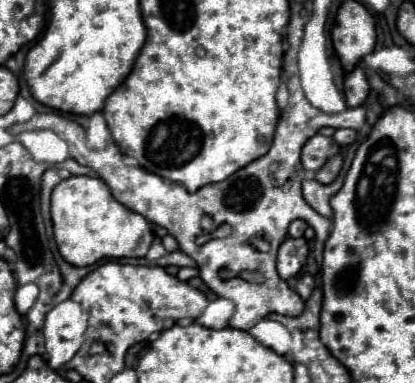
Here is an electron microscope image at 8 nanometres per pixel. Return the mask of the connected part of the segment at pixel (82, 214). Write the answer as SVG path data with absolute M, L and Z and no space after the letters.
M97 177L63 179L51 193L51 219L59 253L75 267L87 267L101 259L145 257L153 241L149 221L115 201L109 187Z

